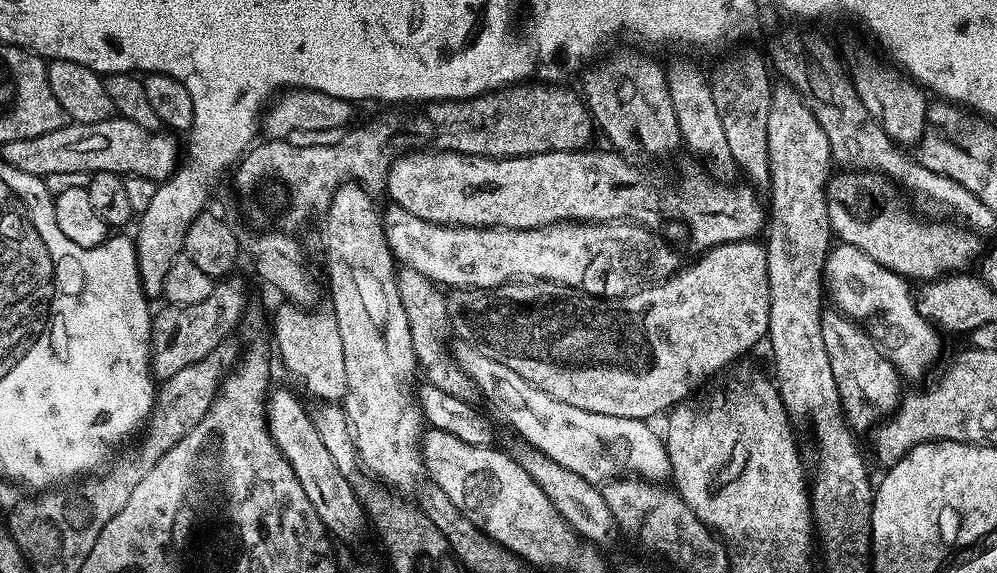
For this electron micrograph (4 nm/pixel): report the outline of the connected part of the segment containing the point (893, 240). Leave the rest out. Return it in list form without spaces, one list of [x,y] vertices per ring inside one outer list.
[[[849,170],[842,175],[845,176],[833,175],[827,186],[829,226],[839,243],[858,246],[858,250],[870,254],[874,262],[912,282],[931,282],[949,274],[963,273],[960,271],[971,262],[972,256],[981,255],[975,238],[971,236],[973,233],[967,227],[956,222],[943,224],[940,220],[921,218],[908,208],[909,213],[899,208],[884,193],[879,175]]]

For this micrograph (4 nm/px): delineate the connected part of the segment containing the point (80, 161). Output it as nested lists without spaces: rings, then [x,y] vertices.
[[[116,114],[110,120],[78,124],[65,122],[50,134],[9,139],[2,158],[23,172],[45,178],[50,174],[71,172],[118,172],[121,176],[141,176],[163,182],[177,171],[175,135],[167,131],[155,132],[155,127],[126,120]]]

